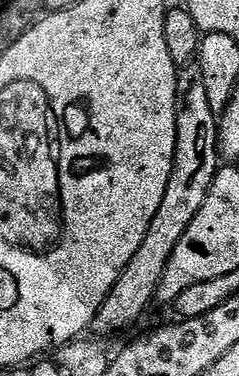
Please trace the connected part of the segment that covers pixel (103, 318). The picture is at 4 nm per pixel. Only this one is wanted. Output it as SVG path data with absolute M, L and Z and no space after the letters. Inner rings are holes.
M194 82L194 85L187 92L185 89L180 96L174 165L168 190L164 190L164 202L160 202L160 210L156 210L156 218L152 218L152 226L148 226L148 234L144 234L140 250L132 254L132 262L124 266L120 278L98 307L98 314L93 323L95 329L99 328L102 332L122 332L125 328L132 327L145 314L150 303L155 303L160 278L164 278L164 266L168 266L168 258L172 258L176 242L184 238L184 230L188 230L192 218L196 218L200 206L204 206L204 198L208 198L208 190L218 173L219 127L219 117L208 103L208 90L204 90L200 82Z

